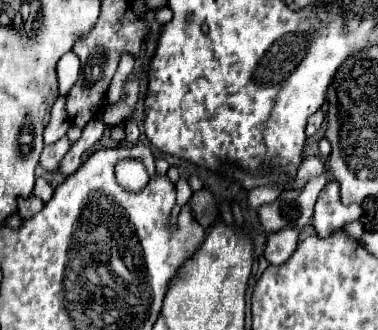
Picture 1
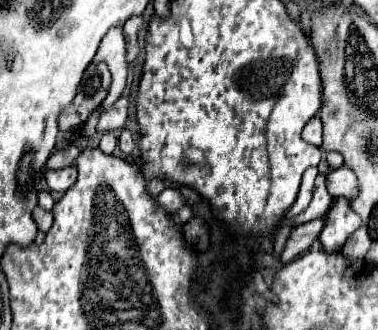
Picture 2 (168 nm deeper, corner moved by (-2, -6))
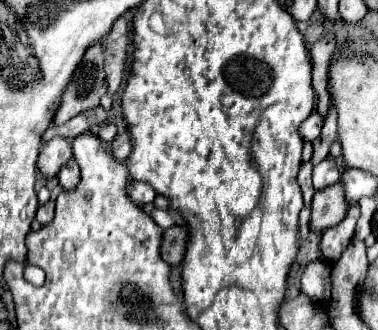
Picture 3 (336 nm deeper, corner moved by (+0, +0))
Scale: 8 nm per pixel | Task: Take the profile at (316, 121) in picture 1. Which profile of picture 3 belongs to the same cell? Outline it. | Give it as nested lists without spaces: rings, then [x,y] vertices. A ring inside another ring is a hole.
[[[312,112],[302,124],[300,124],[300,128],[298,128],[298,132],[300,132],[300,136],[304,138],[304,140],[308,140],[308,142],[314,142],[318,136],[320,136],[320,130],[322,130],[322,116],[318,114],[318,112]]]

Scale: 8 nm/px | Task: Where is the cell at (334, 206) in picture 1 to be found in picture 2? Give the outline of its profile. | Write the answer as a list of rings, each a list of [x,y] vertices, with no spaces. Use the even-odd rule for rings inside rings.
[[[336,198],[324,218],[324,228],[320,232],[320,242],[326,252],[340,252],[350,234],[354,234],[362,224],[362,218],[354,214],[346,198]]]

